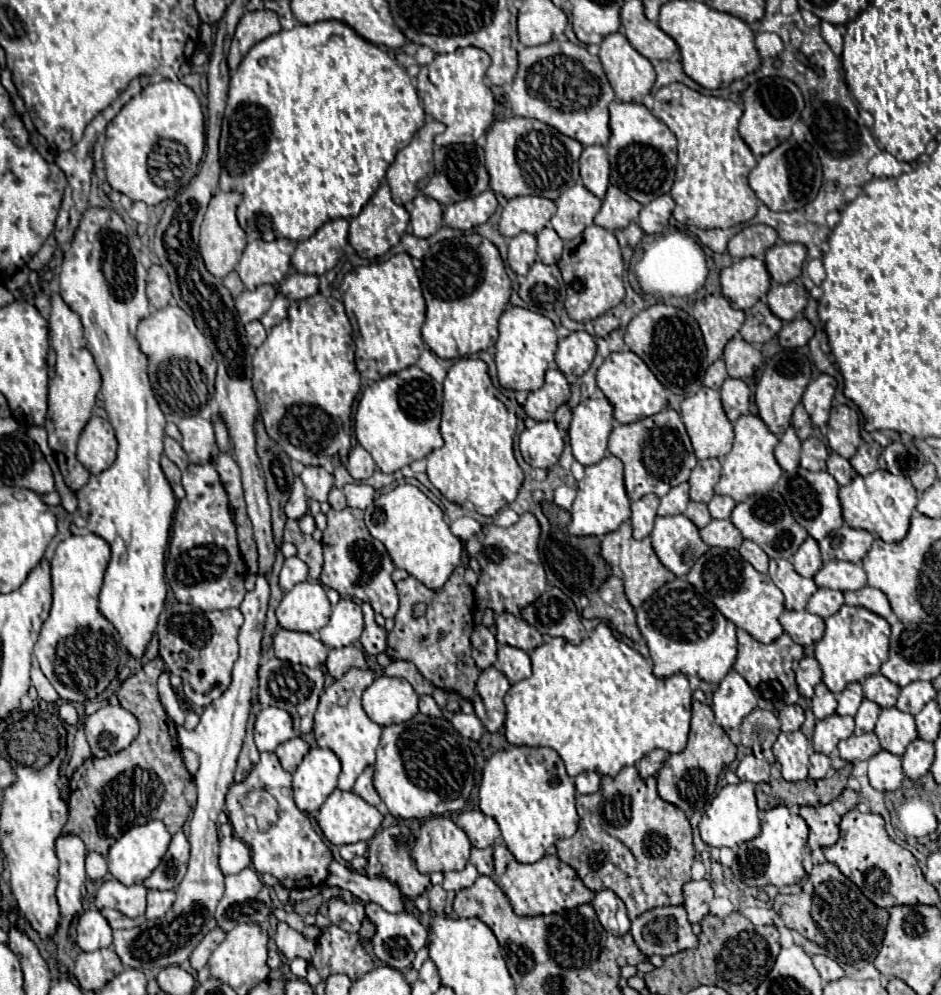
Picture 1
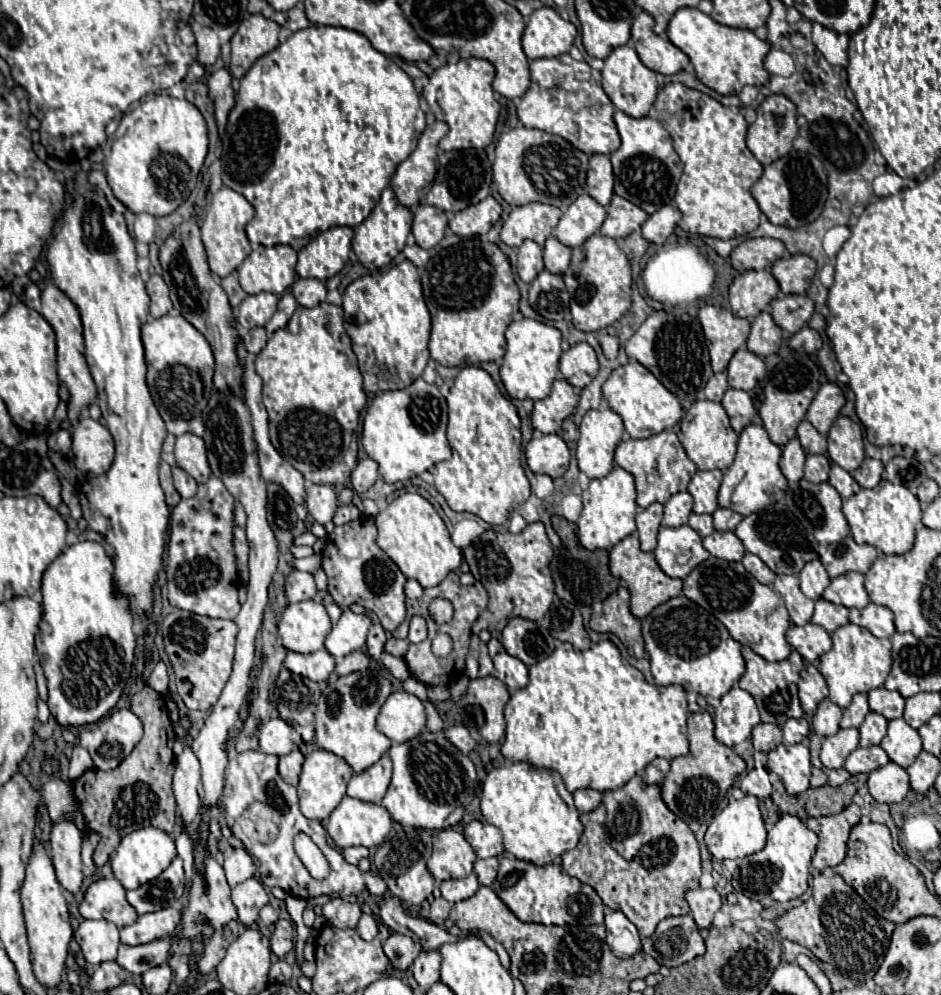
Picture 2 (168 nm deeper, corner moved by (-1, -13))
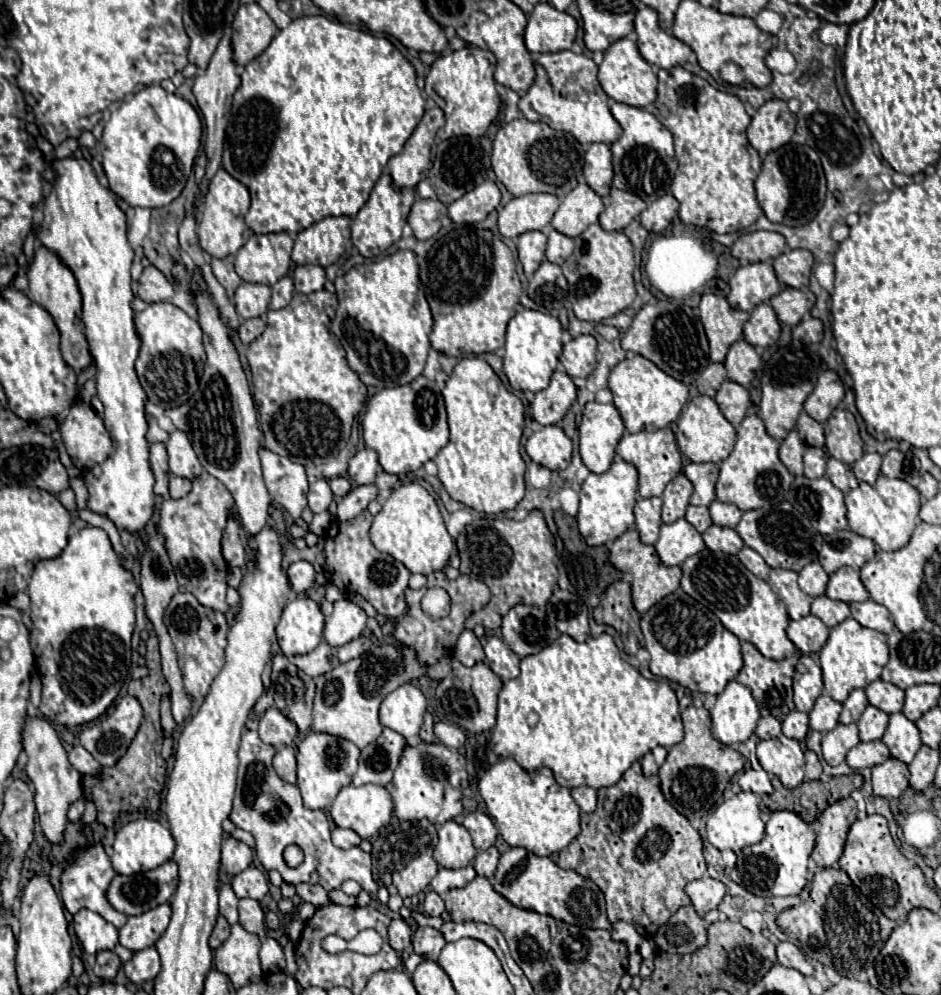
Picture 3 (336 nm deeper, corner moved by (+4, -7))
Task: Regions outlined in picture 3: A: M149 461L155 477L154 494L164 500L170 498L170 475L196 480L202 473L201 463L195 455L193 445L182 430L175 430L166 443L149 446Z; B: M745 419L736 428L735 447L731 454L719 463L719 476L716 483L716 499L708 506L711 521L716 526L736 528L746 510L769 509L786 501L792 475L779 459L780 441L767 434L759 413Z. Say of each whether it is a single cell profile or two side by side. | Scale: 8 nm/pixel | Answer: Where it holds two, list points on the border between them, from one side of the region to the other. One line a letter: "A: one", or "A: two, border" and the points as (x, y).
A: two, border (165, 444), (167, 459), (170, 474)
B: two, border (715, 499), (733, 503), (742, 512)

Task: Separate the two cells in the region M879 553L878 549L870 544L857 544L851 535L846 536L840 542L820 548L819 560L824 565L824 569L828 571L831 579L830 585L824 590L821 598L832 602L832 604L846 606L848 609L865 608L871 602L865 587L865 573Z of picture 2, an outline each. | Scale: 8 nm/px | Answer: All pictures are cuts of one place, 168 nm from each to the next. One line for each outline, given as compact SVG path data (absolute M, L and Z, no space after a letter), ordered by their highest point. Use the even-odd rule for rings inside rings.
M853 536L820 548L819 560L828 571L830 579L848 572L865 574L879 555L870 544L857 544Z
M848 572L831 579L821 598L848 609L865 608L871 602L865 587L865 574L859 572Z

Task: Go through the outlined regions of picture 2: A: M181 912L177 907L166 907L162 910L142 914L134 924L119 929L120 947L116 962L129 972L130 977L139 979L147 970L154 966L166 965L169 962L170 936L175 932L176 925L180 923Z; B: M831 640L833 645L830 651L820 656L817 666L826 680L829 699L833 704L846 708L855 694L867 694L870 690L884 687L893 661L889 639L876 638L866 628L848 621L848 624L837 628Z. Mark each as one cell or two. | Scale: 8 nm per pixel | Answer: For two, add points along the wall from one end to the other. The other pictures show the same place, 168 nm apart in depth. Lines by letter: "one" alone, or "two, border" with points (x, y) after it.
A: two, border (169, 936), (138, 945), (121, 943)
B: one

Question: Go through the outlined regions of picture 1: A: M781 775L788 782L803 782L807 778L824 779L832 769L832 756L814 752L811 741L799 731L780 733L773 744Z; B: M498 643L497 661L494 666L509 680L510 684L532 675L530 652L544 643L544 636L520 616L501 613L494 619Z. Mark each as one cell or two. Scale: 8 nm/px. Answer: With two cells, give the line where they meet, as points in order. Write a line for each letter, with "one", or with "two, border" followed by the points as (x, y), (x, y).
A: two, border (813, 751), (809, 755), (808, 777)
B: two, border (498, 646), (500, 644), (509, 644), (525, 650), (529, 654)

